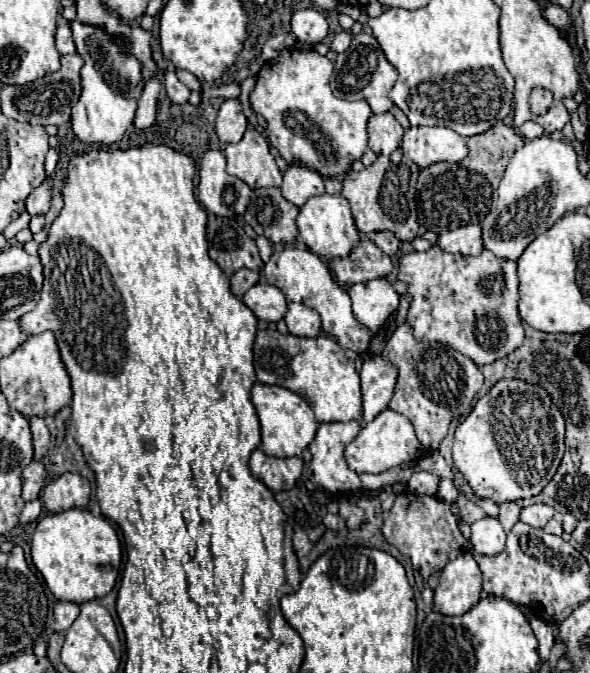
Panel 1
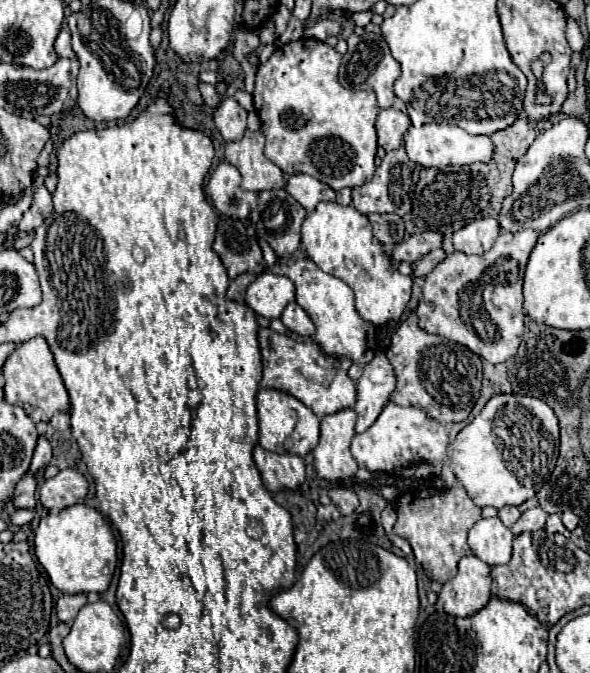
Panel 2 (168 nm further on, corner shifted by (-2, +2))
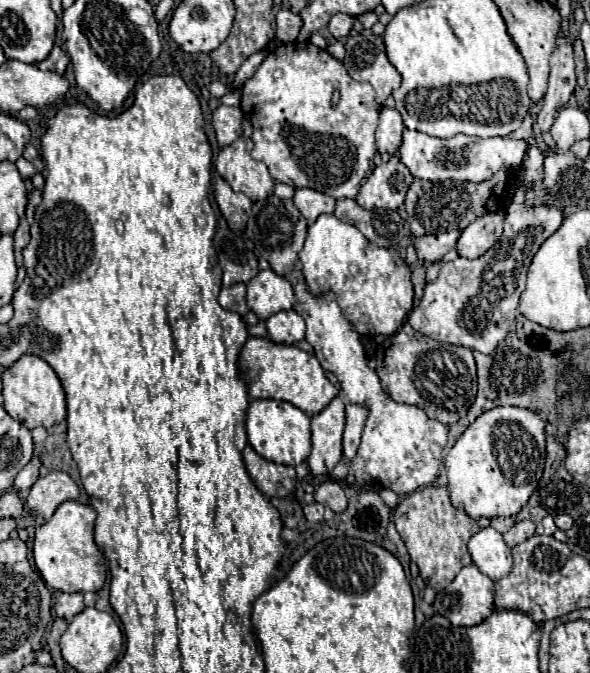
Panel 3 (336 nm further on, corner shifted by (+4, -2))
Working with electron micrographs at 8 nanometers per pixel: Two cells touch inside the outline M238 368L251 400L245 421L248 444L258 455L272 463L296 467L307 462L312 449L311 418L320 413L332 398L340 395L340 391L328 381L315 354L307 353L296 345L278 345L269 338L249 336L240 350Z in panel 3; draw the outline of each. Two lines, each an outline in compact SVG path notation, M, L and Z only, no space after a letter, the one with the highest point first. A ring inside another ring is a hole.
M249 336L240 350L238 368L247 387L249 400L275 399L292 403L310 418L340 395L328 381L324 368L315 354L307 353L296 345L278 345L269 338Z
M255 399L251 400L246 416L248 444L258 455L289 467L307 462L312 449L311 418L304 411L284 400Z

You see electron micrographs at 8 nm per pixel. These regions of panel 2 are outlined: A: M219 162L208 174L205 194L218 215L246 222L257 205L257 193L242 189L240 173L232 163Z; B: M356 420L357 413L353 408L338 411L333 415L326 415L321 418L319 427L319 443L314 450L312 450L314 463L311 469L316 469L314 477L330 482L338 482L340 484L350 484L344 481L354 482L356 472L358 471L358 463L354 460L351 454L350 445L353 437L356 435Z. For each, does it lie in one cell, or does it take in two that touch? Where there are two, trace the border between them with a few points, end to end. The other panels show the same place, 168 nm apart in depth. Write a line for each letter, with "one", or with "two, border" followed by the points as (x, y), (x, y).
A: one
B: one

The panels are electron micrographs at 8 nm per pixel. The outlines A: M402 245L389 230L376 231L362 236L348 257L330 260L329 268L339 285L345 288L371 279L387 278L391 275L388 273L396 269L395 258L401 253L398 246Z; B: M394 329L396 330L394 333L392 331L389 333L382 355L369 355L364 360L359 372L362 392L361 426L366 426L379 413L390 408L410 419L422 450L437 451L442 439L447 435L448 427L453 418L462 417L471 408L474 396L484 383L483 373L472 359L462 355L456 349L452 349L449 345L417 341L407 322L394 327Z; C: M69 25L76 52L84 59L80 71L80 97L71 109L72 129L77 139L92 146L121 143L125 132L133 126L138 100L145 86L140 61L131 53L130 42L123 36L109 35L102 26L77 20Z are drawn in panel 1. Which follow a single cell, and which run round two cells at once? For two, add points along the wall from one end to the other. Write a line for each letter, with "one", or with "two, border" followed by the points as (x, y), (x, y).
A: two, border (369, 235), (368, 237), (385, 253), (395, 257)
B: two, border (380, 356), (389, 361), (397, 370), (396, 382), (393, 394), (387, 404), (388, 407)
C: one

